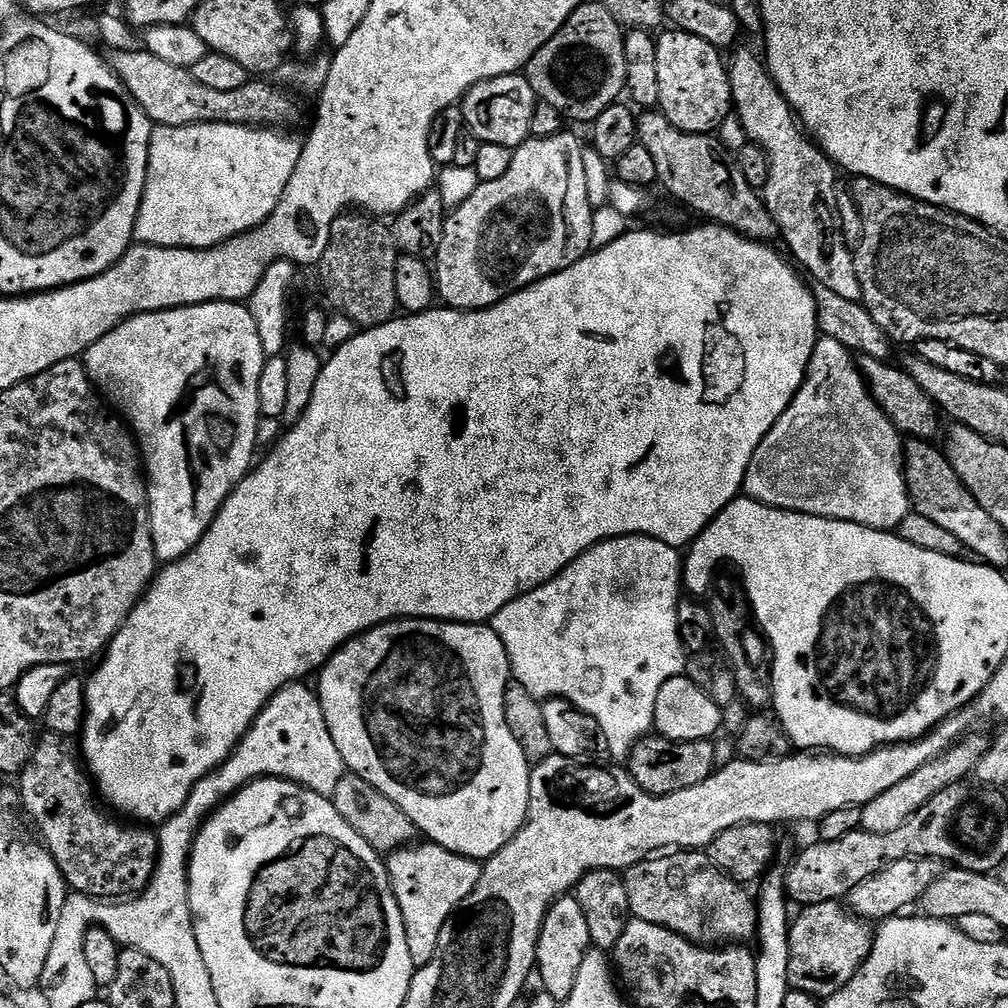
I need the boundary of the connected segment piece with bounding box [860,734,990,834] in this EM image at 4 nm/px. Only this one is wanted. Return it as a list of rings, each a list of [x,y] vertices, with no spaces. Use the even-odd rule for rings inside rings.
[[[968,734],[957,740],[948,751],[926,762],[920,769],[915,770],[914,774],[910,774],[908,778],[902,778],[902,782],[898,782],[896,786],[890,786],[882,794],[878,794],[878,798],[863,805],[860,808],[860,828],[874,834],[890,834],[890,830],[898,830],[898,826],[902,826],[918,810],[922,810],[922,806],[926,806],[926,802],[930,802],[934,794],[957,785],[960,782],[958,780],[975,769],[976,763],[980,761],[990,743],[987,735],[985,737],[972,735],[976,734]]]

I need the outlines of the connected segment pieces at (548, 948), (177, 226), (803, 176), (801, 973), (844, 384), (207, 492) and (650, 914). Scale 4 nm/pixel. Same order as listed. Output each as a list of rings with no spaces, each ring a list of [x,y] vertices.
[[[575,895],[559,896],[548,907],[548,913],[542,922],[538,946],[536,947],[535,971],[538,976],[540,972],[539,987],[543,991],[549,992],[558,1002],[566,999],[569,990],[572,989],[572,979],[576,976],[576,968],[592,947],[586,914]]]
[[[195,124],[181,128],[153,127],[150,138],[150,154],[148,155],[148,177],[142,194],[142,202],[138,210],[138,218],[134,226],[134,240],[136,244],[153,244],[163,248],[213,248],[238,234],[249,232],[258,227],[278,206],[282,194],[286,190],[286,182],[290,182],[290,174],[294,174],[294,166],[298,166],[300,149],[299,139],[283,136],[283,131],[273,130],[268,126],[249,126],[246,124]]]
[[[739,48],[731,53],[732,60],[730,56],[726,67],[734,112],[737,117],[740,115],[740,124],[748,135],[745,137],[762,146],[770,158],[770,178],[762,190],[764,204],[780,227],[783,243],[788,243],[789,250],[796,255],[795,263],[812,280],[822,282],[822,286],[834,290],[841,298],[860,300],[862,286],[856,273],[856,258],[844,241],[836,213],[837,165],[802,131],[788,99],[772,81],[767,63],[750,49]]]
[[[827,900],[817,904],[806,904],[799,909],[800,913],[793,915],[788,929],[790,942],[790,966],[788,967],[788,987],[797,992],[805,992],[817,998],[833,996],[854,974],[867,956],[874,935],[874,928],[869,921],[855,916],[852,909],[840,900]]]
[[[820,336],[812,351],[808,371],[804,373],[802,386],[794,394],[790,406],[786,406],[782,418],[774,422],[750,458],[742,492],[747,499],[757,500],[770,508],[845,520],[867,528],[895,530],[902,518],[913,511],[904,477],[905,447],[902,433],[869,392],[869,386],[857,368],[857,357],[842,346],[842,342]]]
[[[215,300],[209,304],[195,304],[189,308],[142,312],[139,316],[131,316],[130,319],[123,320],[114,330],[110,330],[110,334],[106,334],[98,342],[94,342],[94,346],[90,346],[88,351],[83,353],[82,363],[89,380],[115,405],[119,415],[130,425],[131,431],[138,441],[138,451],[142,457],[142,468],[146,473],[148,485],[148,521],[152,527],[152,541],[157,561],[181,560],[206,535],[228,495],[244,481],[245,476],[253,467],[252,451],[256,448],[256,431],[259,430],[260,424],[262,425],[258,406],[258,378],[262,378],[262,366],[265,359],[262,338],[259,337],[258,326],[252,317],[250,308],[243,303],[226,300]]]
[[[672,850],[640,860],[623,873],[623,886],[628,899],[629,913],[642,922],[654,922],[674,930],[680,936],[701,946],[724,946],[729,942],[748,942],[758,932],[754,900],[747,896],[745,885],[737,884],[725,872],[718,870],[709,856],[700,850]]]

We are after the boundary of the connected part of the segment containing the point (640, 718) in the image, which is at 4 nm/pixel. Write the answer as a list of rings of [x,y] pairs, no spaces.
[[[616,536],[613,540],[602,540],[594,547],[588,548],[581,556],[574,558],[574,562],[566,565],[550,582],[524,592],[518,598],[514,598],[514,602],[502,606],[502,610],[498,610],[498,614],[492,616],[490,627],[496,631],[498,638],[502,638],[502,646],[506,646],[508,666],[514,679],[522,686],[526,686],[526,690],[530,690],[530,694],[534,694],[536,700],[541,702],[553,698],[569,700],[575,708],[580,708],[586,714],[590,714],[590,718],[598,722],[606,738],[607,755],[616,759],[613,761],[624,762],[627,761],[628,754],[636,745],[637,740],[653,731],[655,702],[662,684],[674,676],[685,675],[684,667],[688,656],[678,634],[678,610],[676,609],[681,599],[682,556],[678,549],[652,536]]]

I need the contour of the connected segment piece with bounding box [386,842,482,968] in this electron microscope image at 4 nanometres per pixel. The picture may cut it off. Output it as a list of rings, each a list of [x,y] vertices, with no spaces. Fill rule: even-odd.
[[[420,843],[398,848],[386,860],[388,881],[406,926],[406,946],[410,946],[410,958],[416,968],[426,966],[426,962],[434,958],[434,950],[438,950],[438,934],[442,934],[446,918],[450,918],[474,886],[478,886],[482,867],[481,861],[446,850],[440,844]]]

